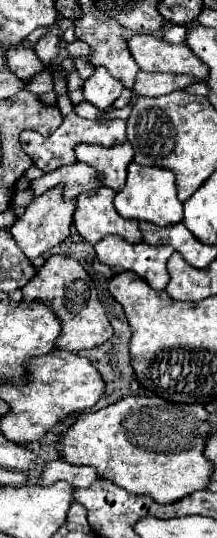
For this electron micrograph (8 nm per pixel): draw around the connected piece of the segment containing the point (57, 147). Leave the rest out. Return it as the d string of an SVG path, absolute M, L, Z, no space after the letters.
M70 112L62 118L62 124L56 128L56 132L42 136L34 130L26 130L20 134L20 144L24 148L24 152L32 158L34 166L40 168L42 172L52 172L64 164L72 164L76 162L74 156L74 146L80 142L90 142L90 144L102 144L102 146L114 146L120 142L126 142L126 122L124 120L86 120L80 118L76 112Z

